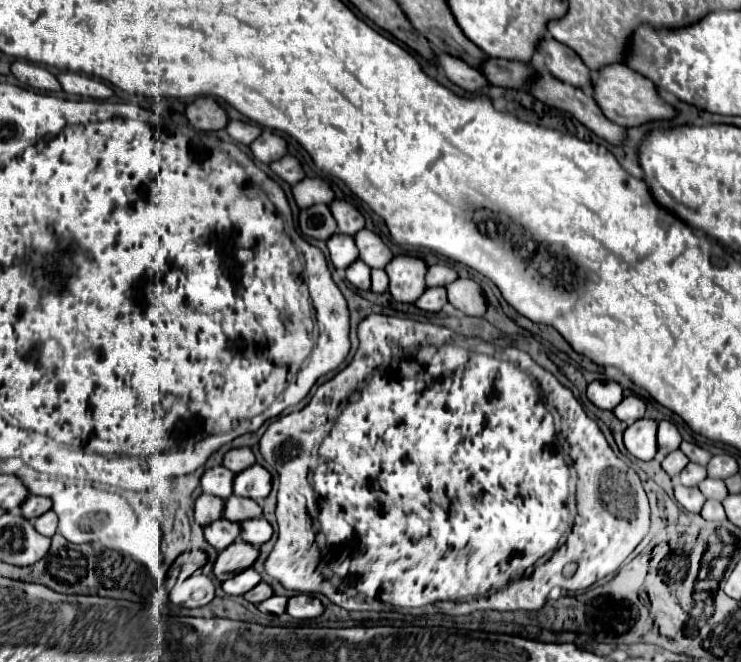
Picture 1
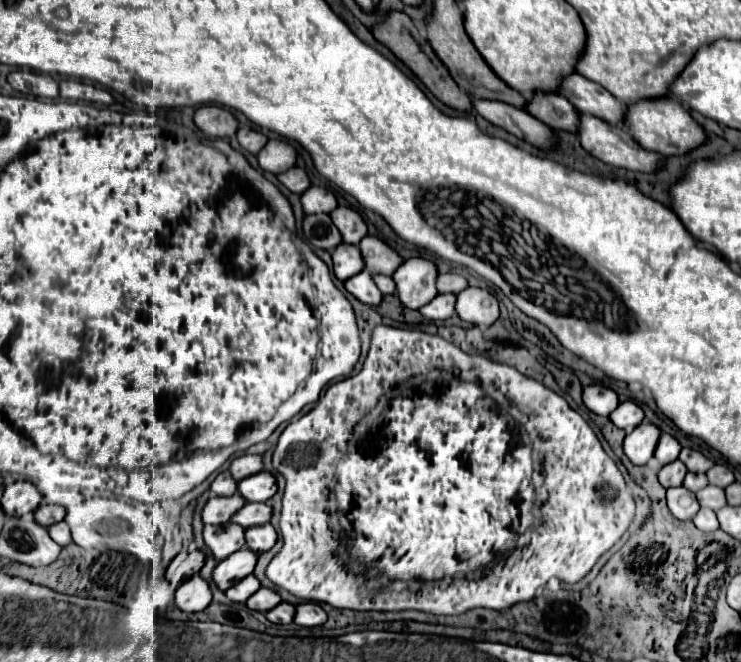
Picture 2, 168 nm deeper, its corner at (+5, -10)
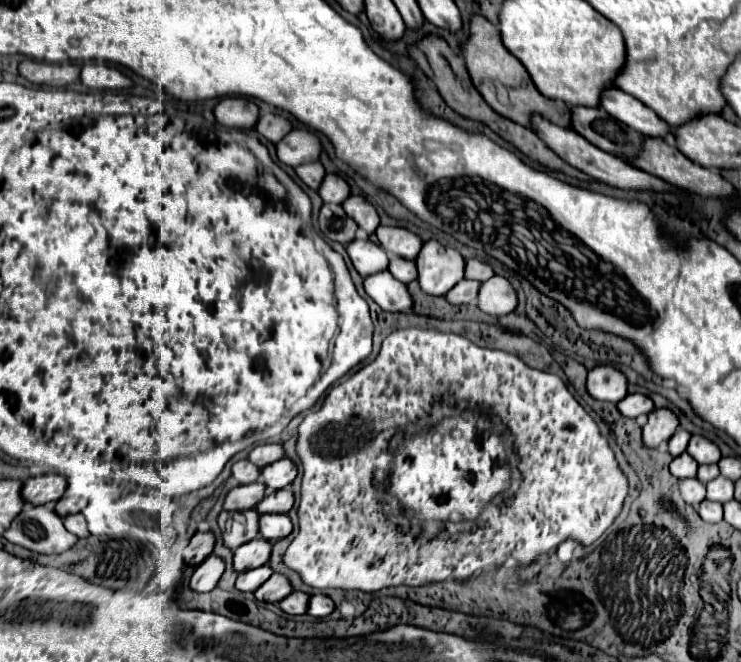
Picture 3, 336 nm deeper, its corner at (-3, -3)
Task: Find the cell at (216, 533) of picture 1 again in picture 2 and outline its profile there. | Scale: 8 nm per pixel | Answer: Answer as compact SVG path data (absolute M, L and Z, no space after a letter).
M234 522L222 526L204 526L204 540L216 560L224 560L246 546L244 528Z

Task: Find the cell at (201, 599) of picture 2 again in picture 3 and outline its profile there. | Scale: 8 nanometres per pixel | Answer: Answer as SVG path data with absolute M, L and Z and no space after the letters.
M210 555L194 571L194 575L190 579L190 589L196 593L210 593L218 585L222 573L224 573L224 561L216 555Z

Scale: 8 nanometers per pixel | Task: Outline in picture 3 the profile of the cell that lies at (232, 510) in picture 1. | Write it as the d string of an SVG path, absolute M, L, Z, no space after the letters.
M284 487L276 493L268 493L260 505L256 505L254 509L260 511L260 515L264 513L288 513L292 509L292 503L294 503L294 495L290 491L290 487Z

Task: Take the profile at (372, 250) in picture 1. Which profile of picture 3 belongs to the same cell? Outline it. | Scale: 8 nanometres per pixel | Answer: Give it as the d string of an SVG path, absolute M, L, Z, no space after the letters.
M378 227L376 237L380 241L380 247L388 253L396 253L402 259L414 261L416 255L422 249L422 241L418 235L402 229L402 227Z

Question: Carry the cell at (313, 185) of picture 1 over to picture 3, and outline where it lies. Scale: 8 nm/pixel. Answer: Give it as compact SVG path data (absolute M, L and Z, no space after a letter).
M326 175L318 189L318 195L324 203L342 203L350 195L350 187L338 175Z

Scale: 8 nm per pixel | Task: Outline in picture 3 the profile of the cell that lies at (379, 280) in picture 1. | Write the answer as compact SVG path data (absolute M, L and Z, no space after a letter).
M392 257L390 259L390 265L388 265L388 271L402 283L410 283L416 279L416 267L414 267L414 261L406 261L406 259L398 259L398 257Z

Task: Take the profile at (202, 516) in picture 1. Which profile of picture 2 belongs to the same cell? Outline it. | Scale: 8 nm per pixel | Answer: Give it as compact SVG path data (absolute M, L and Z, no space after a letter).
M236 492L234 496L228 498L210 498L208 504L202 510L202 522L204 524L226 524L236 512L238 508L242 508L246 504L246 500Z

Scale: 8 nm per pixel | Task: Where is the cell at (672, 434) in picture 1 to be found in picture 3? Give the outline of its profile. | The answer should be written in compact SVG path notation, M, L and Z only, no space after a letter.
M678 429L678 431L672 435L672 439L668 441L668 451L670 451L670 455L672 455L672 457L682 455L682 453L686 451L686 447L688 447L688 441L690 441L690 433L684 431L684 429Z

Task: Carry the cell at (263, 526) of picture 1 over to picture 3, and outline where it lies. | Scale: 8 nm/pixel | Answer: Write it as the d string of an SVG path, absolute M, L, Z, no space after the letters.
M262 515L260 517L260 537L268 541L284 539L292 533L292 523L288 515Z

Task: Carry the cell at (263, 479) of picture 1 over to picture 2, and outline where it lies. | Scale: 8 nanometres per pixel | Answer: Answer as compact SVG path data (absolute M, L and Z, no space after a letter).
M258 472L238 482L238 492L248 502L266 502L276 494L276 490L278 490L276 478L270 472Z

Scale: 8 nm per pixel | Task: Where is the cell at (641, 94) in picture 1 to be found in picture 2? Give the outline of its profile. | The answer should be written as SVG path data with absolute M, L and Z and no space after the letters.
M656 98L656 100L642 100L628 108L624 126L636 138L636 142L646 148L660 152L664 156L682 156L698 146L706 144L704 128L690 116L690 112L676 100L676 98Z

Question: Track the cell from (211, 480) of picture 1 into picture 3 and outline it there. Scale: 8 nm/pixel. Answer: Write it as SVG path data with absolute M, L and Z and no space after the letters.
M238 461L232 465L232 477L240 483L240 485L246 485L246 483L254 483L260 475L260 469L254 467L250 461Z

